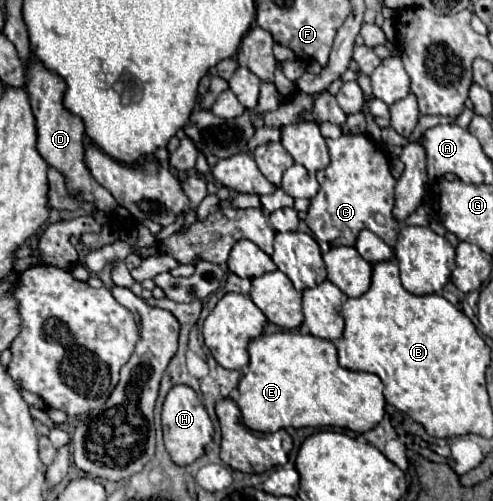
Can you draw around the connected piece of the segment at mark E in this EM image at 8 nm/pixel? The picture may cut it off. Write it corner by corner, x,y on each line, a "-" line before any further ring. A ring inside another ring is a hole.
278,331
272,335
260,335
248,343
250,365
248,373
240,379
238,407
242,411
242,421
252,431
278,431
288,427
340,427
354,433
366,433
376,427
384,417
384,385
378,375
348,371
338,365
336,347
328,339
314,335
302,335
298,331

